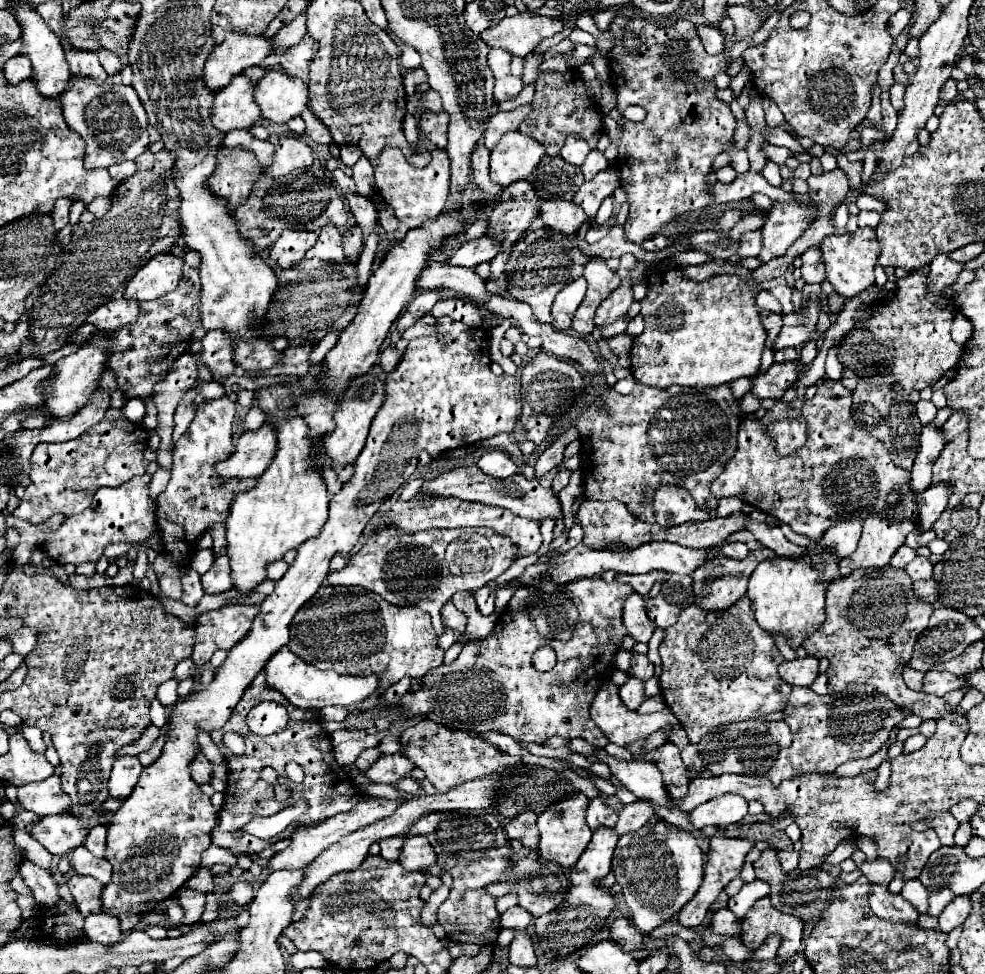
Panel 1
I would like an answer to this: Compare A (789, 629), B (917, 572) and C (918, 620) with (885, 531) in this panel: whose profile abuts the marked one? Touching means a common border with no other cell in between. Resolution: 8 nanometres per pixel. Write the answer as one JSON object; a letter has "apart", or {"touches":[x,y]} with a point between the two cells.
{"A":{"touches":[837,568]},"B":"apart","C":{"touches":[863,567]}}

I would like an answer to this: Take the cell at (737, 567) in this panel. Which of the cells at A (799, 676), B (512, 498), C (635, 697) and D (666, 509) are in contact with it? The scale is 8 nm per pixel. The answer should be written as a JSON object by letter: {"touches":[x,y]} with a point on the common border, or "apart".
{"A":"apart","B":"apart","C":"apart","D":"apart"}

